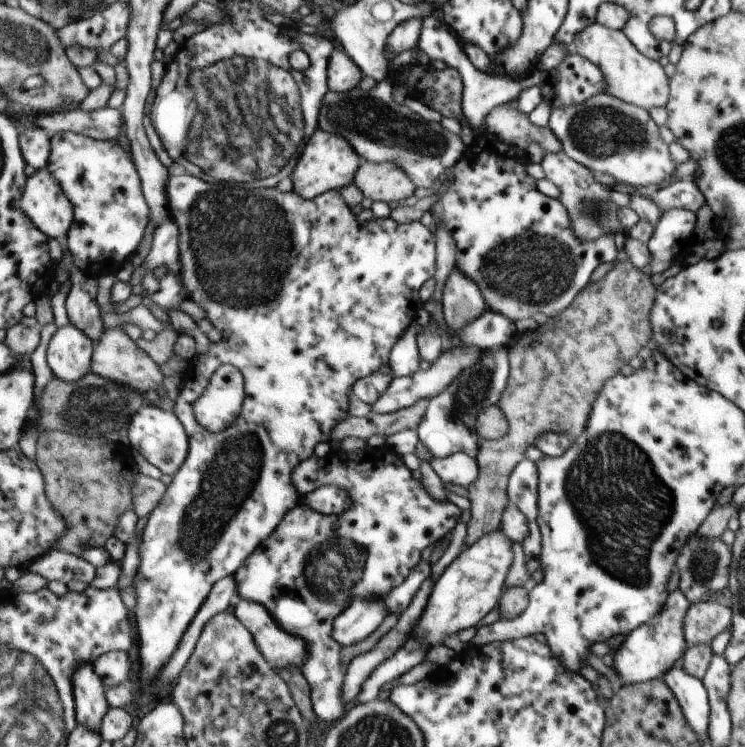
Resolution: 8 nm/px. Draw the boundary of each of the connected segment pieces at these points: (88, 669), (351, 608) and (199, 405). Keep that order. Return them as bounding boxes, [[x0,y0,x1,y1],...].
[[74,663,110,730],[331,598,387,646],[192,364,245,432]]

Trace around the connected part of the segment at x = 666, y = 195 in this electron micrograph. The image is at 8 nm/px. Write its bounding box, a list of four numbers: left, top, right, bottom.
[651,176,706,212]

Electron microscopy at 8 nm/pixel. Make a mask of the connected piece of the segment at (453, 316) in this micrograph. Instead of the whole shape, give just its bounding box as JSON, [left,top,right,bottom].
[440,268,487,333]

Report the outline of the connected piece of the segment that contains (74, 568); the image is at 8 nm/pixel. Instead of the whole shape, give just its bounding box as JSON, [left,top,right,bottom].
[27,548,98,586]

